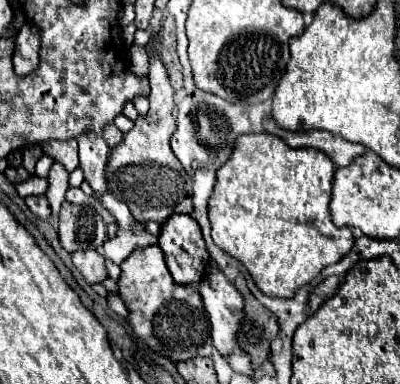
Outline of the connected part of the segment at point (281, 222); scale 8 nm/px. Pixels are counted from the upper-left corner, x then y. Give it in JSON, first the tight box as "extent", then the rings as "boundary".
{"extent":[209,132,353,298],"boundary":[[[267,132],[243,134],[227,164],[217,172],[217,184],[209,200],[209,220],[213,242],[229,256],[243,262],[257,288],[271,298],[293,298],[323,268],[339,262],[353,246],[349,228],[337,228],[329,216],[329,196],[333,184],[333,162],[319,150],[289,148],[281,138]]]}

